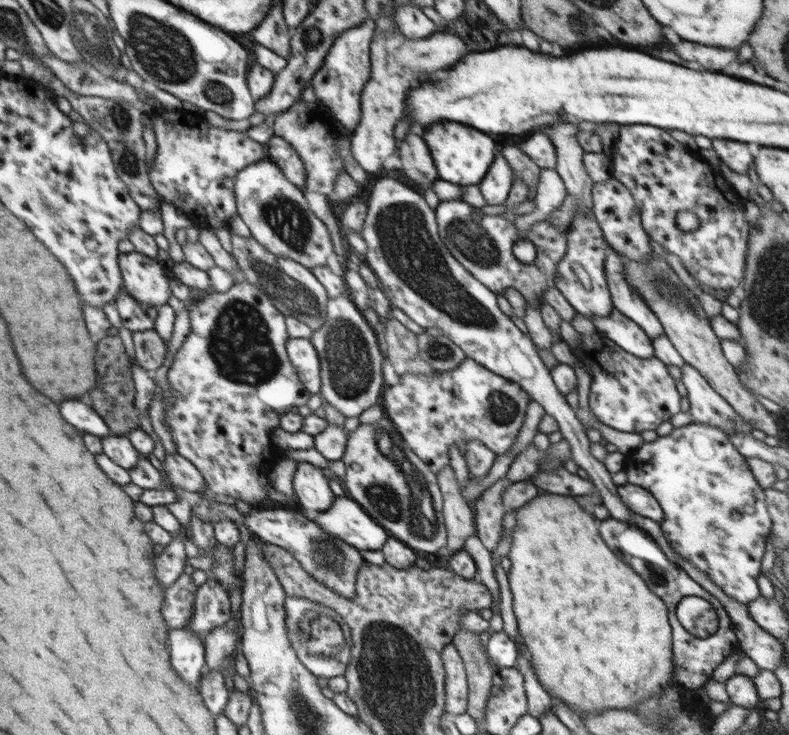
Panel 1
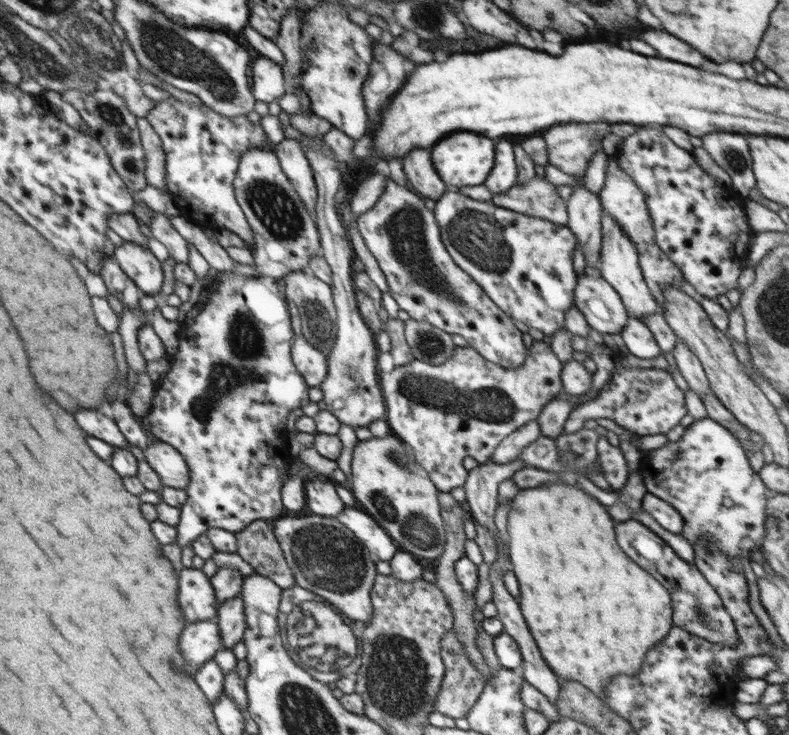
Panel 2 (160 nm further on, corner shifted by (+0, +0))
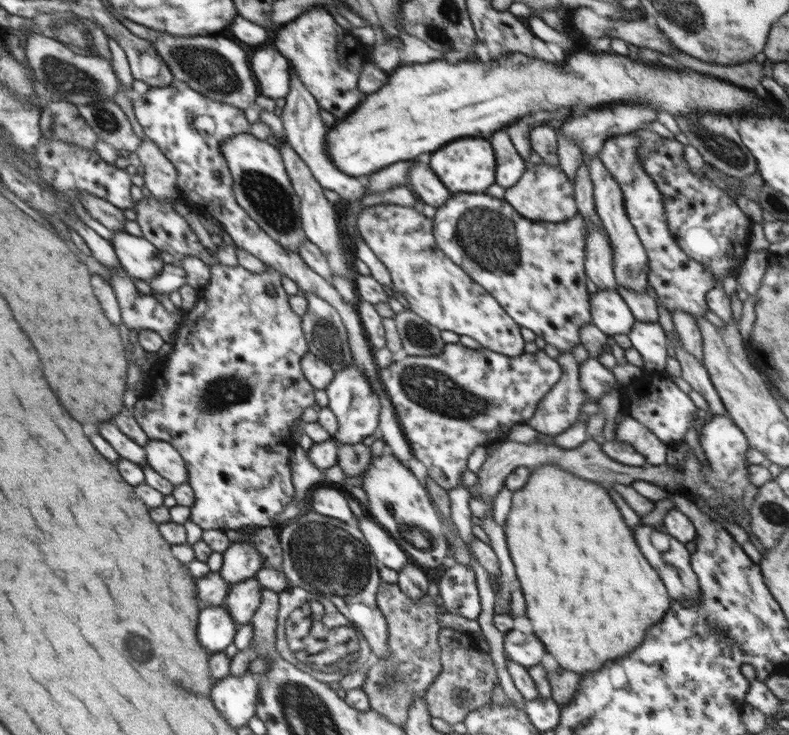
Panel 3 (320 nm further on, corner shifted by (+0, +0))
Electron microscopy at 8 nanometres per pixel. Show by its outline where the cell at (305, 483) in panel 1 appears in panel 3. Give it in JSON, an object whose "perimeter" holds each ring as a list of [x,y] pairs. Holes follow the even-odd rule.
{"perimeter":[[[317,485],[309,495],[308,505],[312,512],[322,514],[323,517],[334,517],[342,521],[350,521],[355,516],[348,507],[344,492],[335,486],[321,487]]]}

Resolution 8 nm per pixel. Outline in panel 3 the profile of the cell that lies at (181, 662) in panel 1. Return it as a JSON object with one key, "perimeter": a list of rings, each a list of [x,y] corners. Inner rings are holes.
{"perimeter":[[[224,604],[204,607],[198,618],[198,640],[210,656],[223,653],[233,643],[239,628]]]}

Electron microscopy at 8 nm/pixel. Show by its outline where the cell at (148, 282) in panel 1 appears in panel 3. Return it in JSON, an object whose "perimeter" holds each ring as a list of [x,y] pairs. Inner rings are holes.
{"perimeter":[[[118,231],[113,233],[111,243],[122,269],[129,277],[150,281],[161,274],[165,266],[162,252],[144,237]]]}

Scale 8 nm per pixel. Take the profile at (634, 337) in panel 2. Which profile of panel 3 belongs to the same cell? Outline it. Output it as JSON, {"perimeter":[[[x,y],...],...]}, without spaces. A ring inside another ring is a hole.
{"perimeter":[[[636,321],[627,335],[630,346],[636,348],[644,360],[644,373],[658,373],[665,370],[668,352],[666,334],[660,323]]]}

